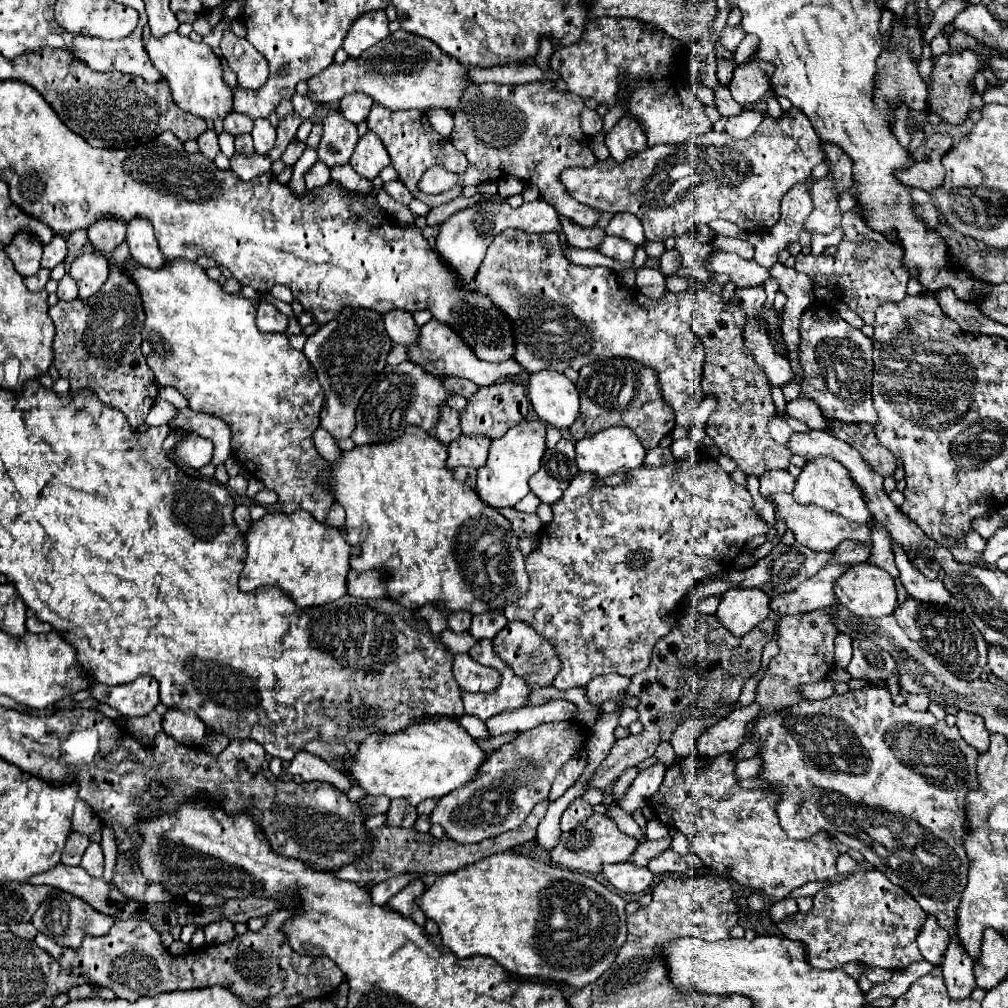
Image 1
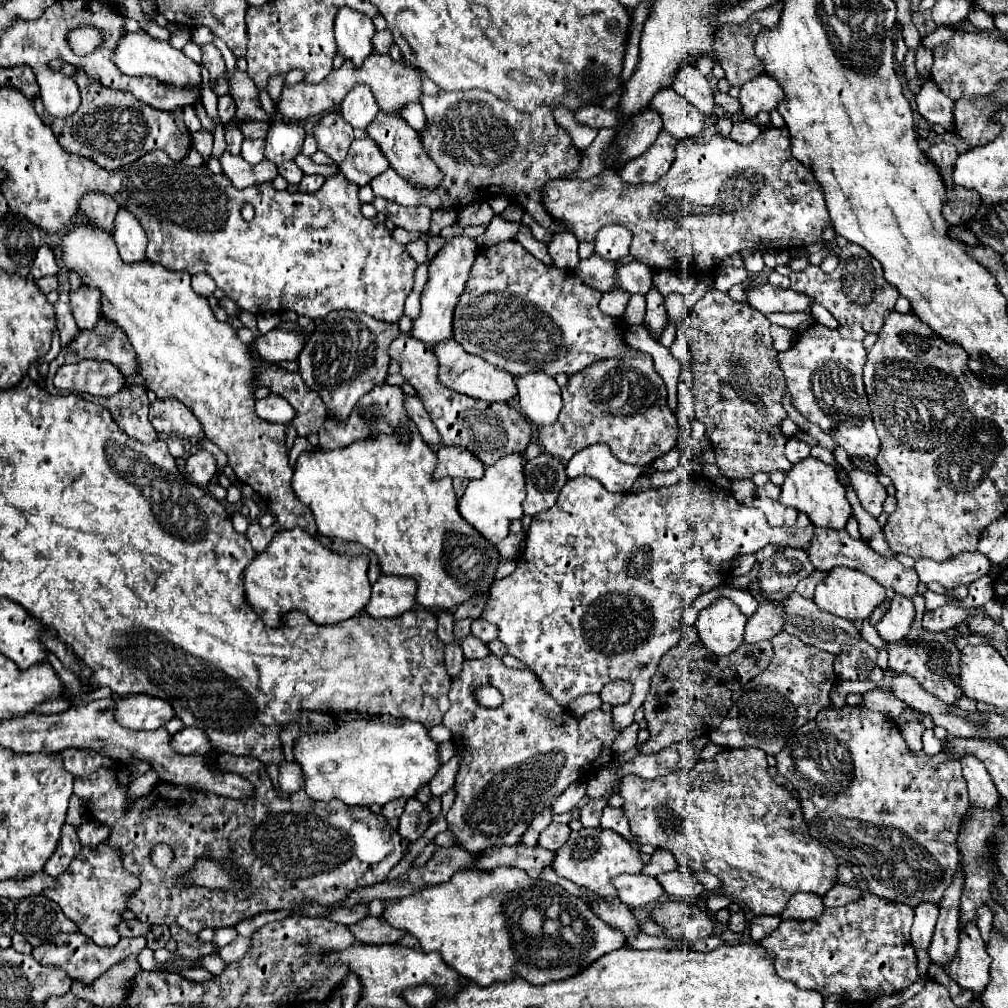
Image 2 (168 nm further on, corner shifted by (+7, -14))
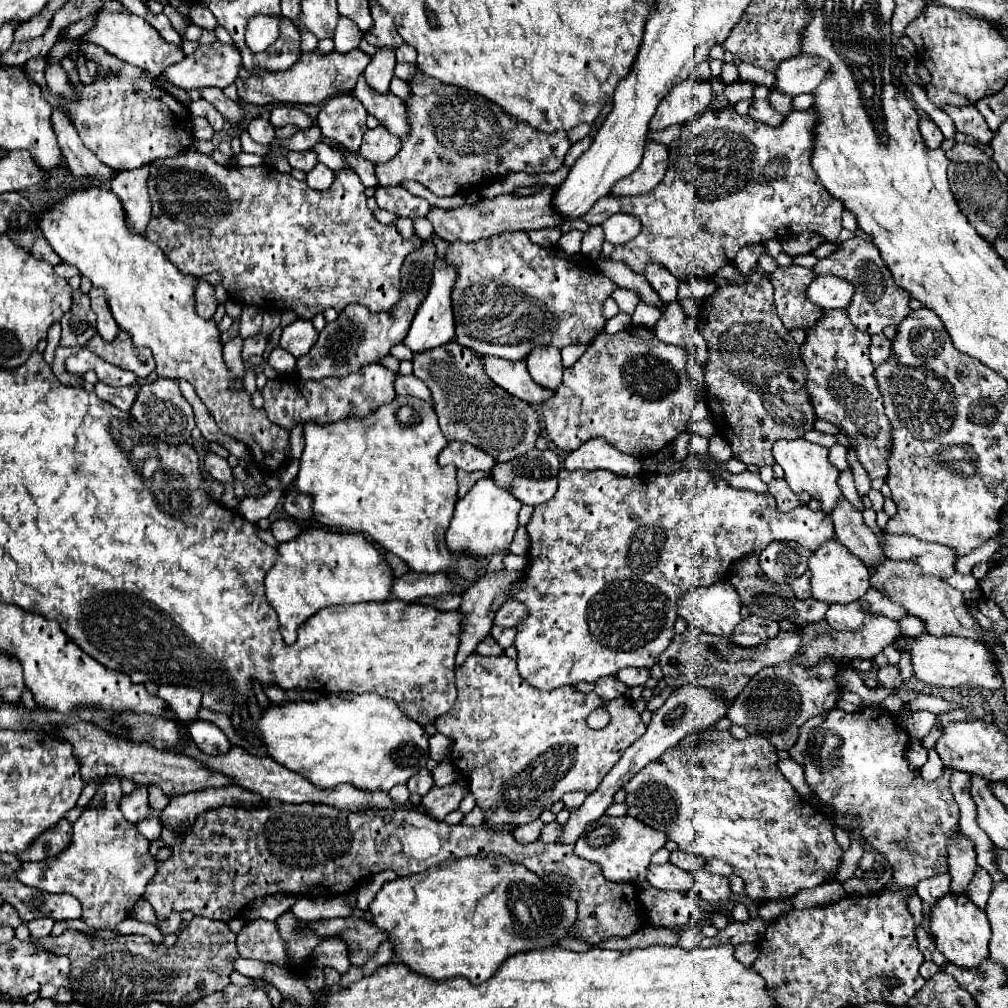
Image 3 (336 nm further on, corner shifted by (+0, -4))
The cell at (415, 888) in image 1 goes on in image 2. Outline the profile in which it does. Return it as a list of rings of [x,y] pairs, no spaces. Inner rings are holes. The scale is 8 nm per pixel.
[[[365,917],[365,919],[361,919],[361,923],[349,925],[349,931],[353,931],[355,939],[365,945],[395,943],[405,935],[401,929],[393,929],[381,917]]]

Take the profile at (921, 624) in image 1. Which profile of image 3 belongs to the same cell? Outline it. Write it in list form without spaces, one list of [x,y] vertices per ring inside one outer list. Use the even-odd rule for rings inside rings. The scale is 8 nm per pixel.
[[[886,665],[882,669],[878,669],[878,685],[880,687],[898,687],[902,683],[900,677],[900,667],[898,665]]]

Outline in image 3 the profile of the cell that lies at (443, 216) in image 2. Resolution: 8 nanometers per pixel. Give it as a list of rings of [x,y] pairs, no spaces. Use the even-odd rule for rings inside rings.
[[[428,219],[414,221],[414,229],[416,229],[420,239],[432,239],[434,237],[434,229],[432,229],[432,223]]]

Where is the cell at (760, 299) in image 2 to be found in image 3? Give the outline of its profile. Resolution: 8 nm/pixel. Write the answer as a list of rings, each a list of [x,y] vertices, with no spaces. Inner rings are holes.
[[[824,275],[816,277],[808,287],[806,287],[806,297],[820,309],[834,309],[834,307],[846,307],[848,301],[852,299],[852,285],[848,285],[840,277]]]

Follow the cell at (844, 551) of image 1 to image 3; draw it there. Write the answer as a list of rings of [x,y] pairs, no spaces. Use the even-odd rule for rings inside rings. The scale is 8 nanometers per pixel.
[[[808,571],[804,575],[800,575],[800,577],[796,577],[796,581],[792,581],[790,585],[792,585],[792,591],[796,593],[798,599],[810,597],[810,573]]]

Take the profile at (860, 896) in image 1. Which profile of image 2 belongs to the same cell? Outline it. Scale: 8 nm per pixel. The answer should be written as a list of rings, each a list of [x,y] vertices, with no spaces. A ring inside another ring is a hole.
[[[869,891],[861,895],[859,901],[847,903],[843,907],[825,909],[823,915],[815,919],[787,919],[761,941],[761,947],[775,955],[775,971],[783,979],[795,983],[799,989],[811,989],[829,999],[831,995],[841,995],[849,1003],[871,1003],[871,999],[863,993],[875,995],[893,995],[907,989],[911,983],[919,979],[917,957],[913,947],[909,947],[909,929],[913,925],[913,909],[905,907],[905,903],[881,899]]]

